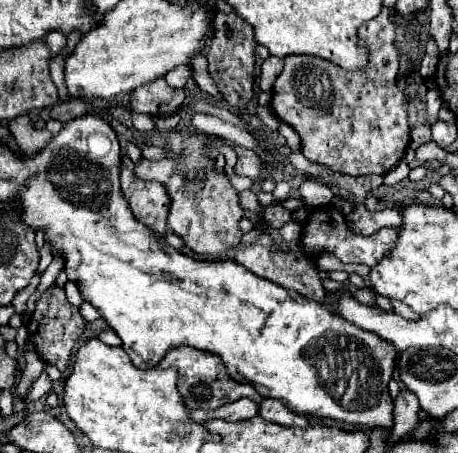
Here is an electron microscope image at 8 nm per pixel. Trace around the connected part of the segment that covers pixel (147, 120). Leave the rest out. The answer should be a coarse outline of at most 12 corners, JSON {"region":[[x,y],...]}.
{"region":[[132,111],[132,125],[138,131],[150,131],[156,127],[152,115]]}

